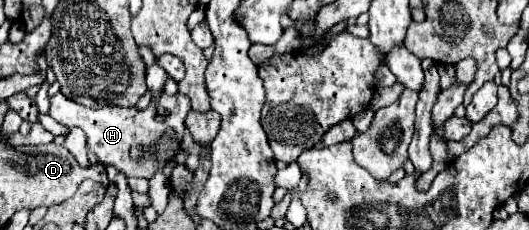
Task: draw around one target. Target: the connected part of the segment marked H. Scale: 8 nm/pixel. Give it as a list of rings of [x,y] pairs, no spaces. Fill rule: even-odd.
[[[60,91],[52,97],[52,105],[50,105],[50,113],[54,115],[54,119],[66,127],[80,127],[84,129],[86,137],[88,137],[88,149],[104,163],[104,165],[114,165],[118,171],[122,171],[126,177],[144,177],[150,179],[152,177],[152,169],[154,161],[144,159],[142,163],[132,161],[130,157],[130,149],[134,145],[144,145],[150,147],[168,127],[172,127],[178,135],[178,139],[182,139],[186,135],[186,123],[184,119],[188,117],[188,113],[192,111],[190,105],[190,97],[176,93],[176,95],[166,95],[162,93],[160,97],[154,99],[154,103],[150,103],[146,109],[124,109],[124,107],[100,107],[100,109],[88,109],[84,105],[78,105],[76,101],[70,101],[66,95],[62,95]]]

